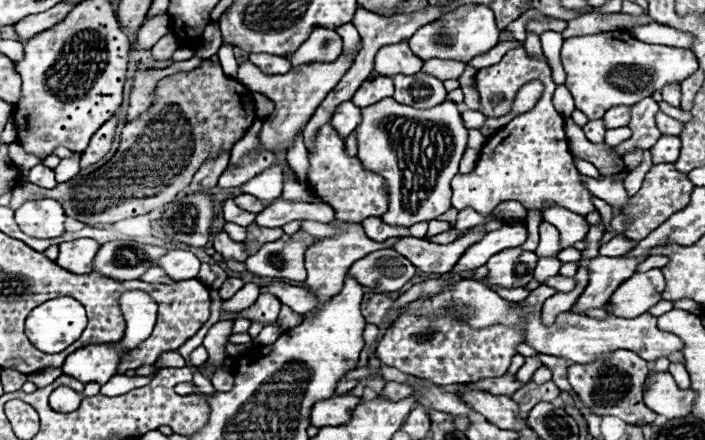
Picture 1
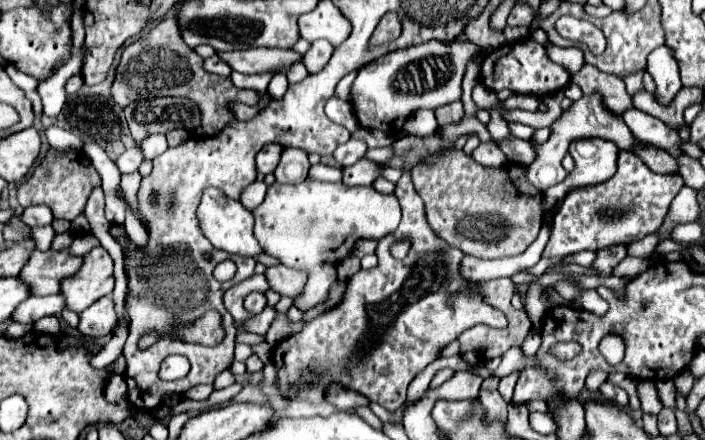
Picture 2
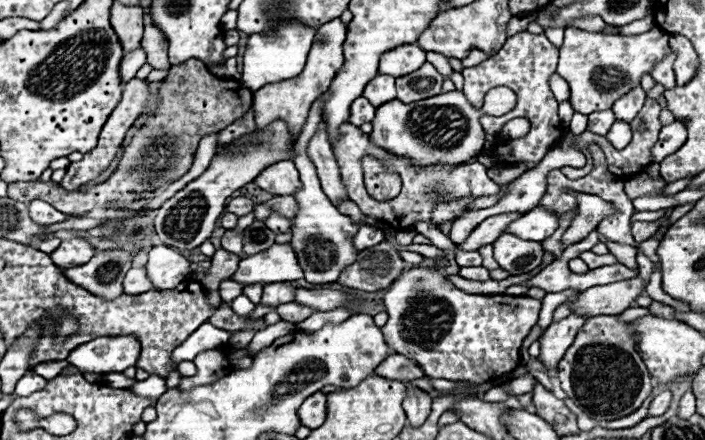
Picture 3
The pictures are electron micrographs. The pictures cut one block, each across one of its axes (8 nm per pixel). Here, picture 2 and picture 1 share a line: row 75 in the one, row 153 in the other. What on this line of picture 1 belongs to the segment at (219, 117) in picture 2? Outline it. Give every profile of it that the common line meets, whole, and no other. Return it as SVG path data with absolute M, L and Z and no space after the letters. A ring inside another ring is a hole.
M204 60L196 70L178 72L158 82L154 102L142 116L124 126L118 152L102 168L86 176L78 174L70 182L56 184L52 190L18 182L12 188L10 206L16 210L22 202L50 198L60 202L68 216L90 226L160 210L186 190L206 158L232 148L254 120L250 90L238 80L228 78L220 64Z

